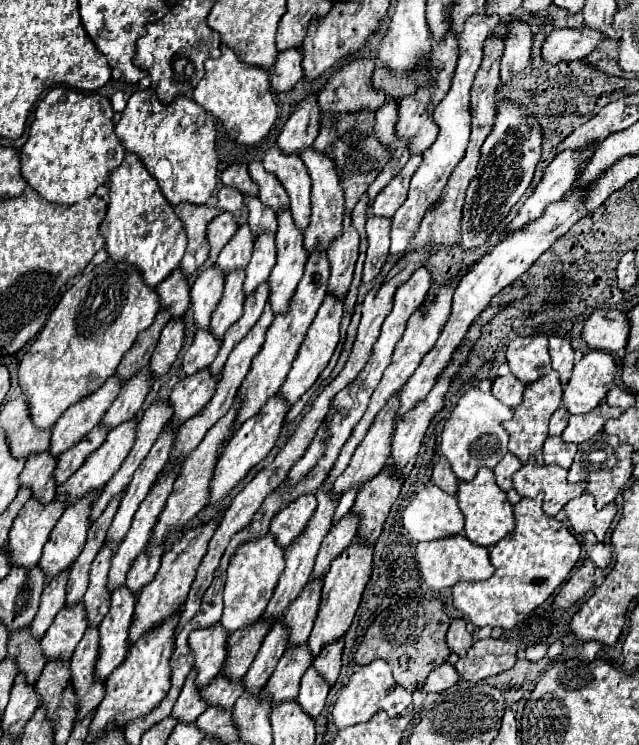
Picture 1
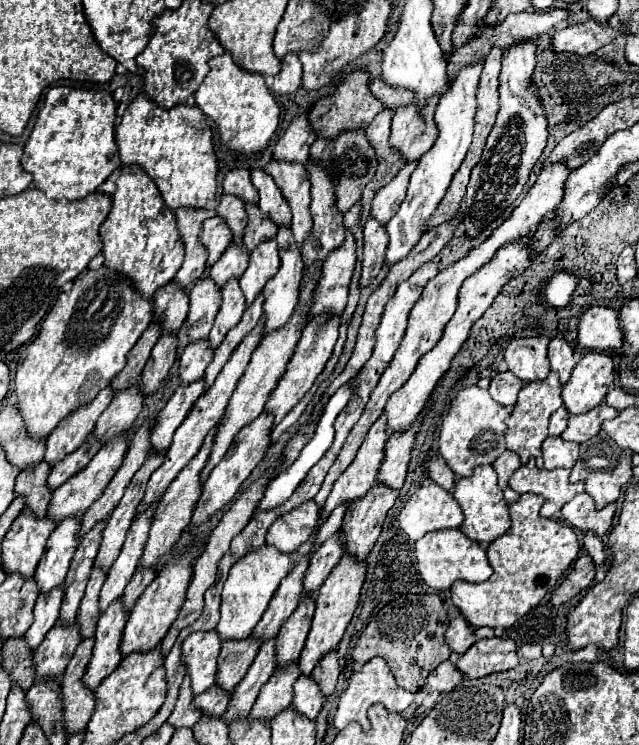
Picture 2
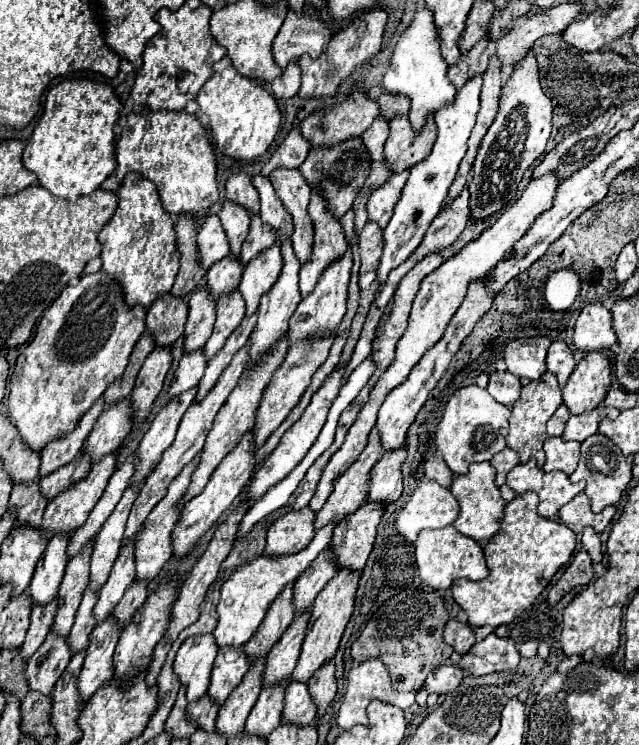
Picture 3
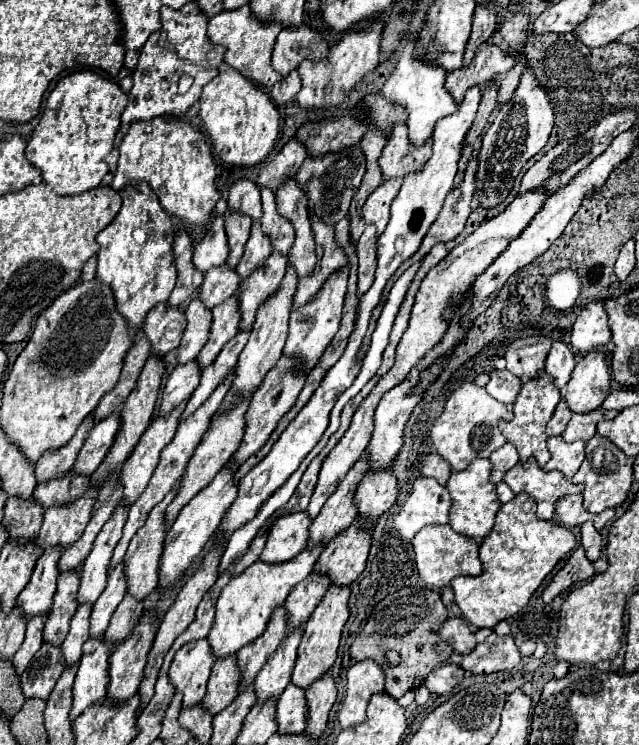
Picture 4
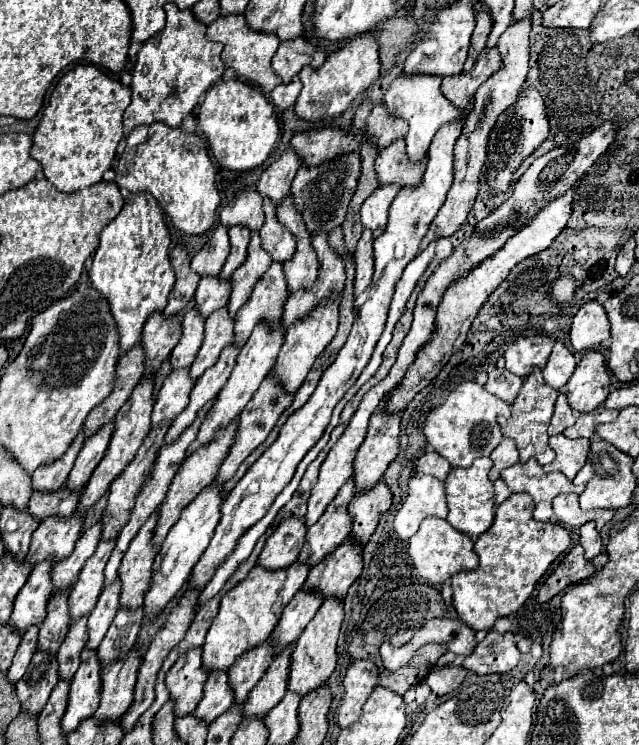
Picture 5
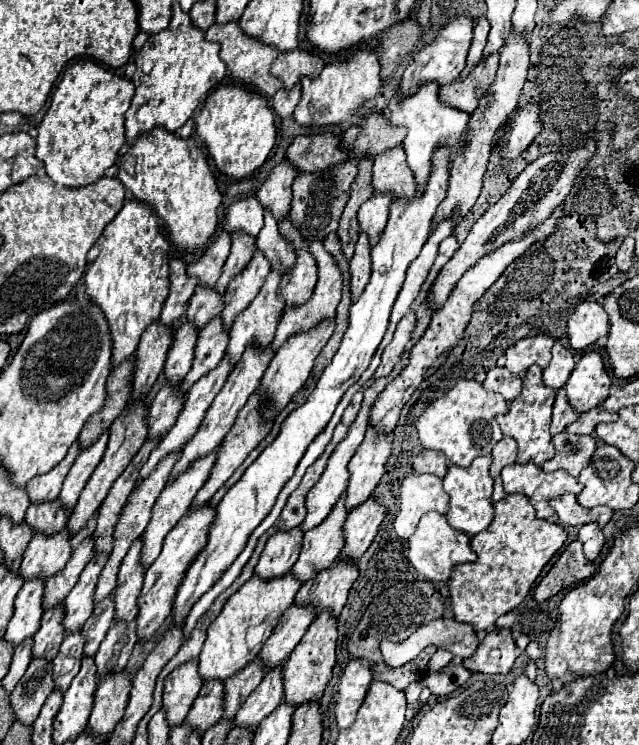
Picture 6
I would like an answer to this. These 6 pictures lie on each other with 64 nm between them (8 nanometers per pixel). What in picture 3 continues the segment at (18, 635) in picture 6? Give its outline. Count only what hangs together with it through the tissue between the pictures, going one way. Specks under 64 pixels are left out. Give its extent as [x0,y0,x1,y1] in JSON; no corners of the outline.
[28,536,70,604]

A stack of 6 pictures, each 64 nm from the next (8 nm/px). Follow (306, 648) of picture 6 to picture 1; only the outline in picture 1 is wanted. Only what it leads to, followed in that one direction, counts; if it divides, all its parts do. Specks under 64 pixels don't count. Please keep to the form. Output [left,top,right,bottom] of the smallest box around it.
[308,540,374,656]

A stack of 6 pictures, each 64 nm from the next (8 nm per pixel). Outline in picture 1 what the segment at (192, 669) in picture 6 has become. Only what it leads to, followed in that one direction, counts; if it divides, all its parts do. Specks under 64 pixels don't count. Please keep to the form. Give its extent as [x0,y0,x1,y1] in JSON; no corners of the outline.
[188,622,228,688]

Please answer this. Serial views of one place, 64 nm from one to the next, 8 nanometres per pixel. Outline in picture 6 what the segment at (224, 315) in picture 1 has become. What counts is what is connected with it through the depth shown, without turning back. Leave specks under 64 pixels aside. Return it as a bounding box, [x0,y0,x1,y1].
[182,314,228,392]

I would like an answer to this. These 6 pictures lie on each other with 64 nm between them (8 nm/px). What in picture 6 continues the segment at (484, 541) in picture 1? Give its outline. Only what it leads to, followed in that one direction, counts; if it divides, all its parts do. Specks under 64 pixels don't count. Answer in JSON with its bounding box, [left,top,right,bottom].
[444,456,494,536]

